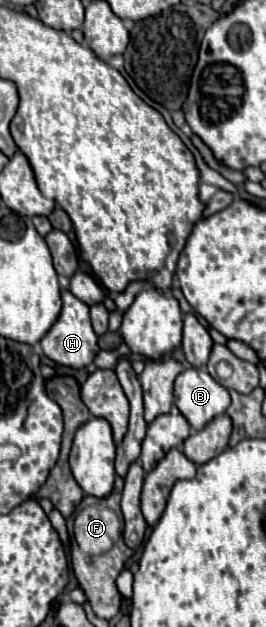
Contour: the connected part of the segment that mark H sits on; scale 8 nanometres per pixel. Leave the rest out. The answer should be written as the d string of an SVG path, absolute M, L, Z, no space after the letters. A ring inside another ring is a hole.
M63 289L61 295L63 295L61 315L55 321L55 325L49 329L49 333L41 339L41 347L51 361L73 367L73 369L83 369L83 367L91 365L95 355L99 353L97 335L95 335L95 331L91 327L91 319L89 319L89 307L83 301L79 301L69 289Z

